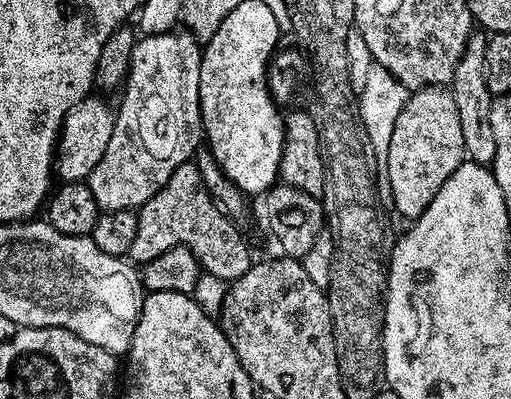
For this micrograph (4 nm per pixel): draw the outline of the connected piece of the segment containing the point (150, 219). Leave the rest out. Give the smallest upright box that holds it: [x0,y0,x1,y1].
[127,164,254,283]

